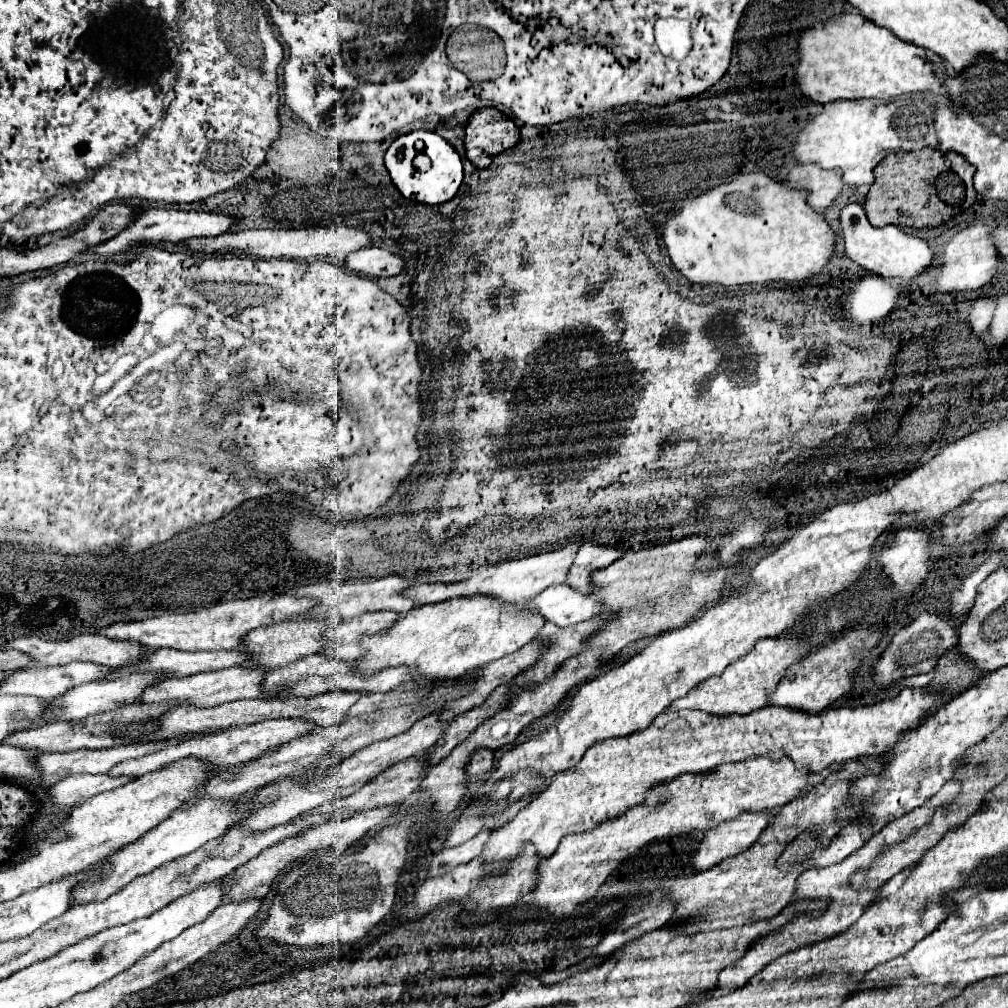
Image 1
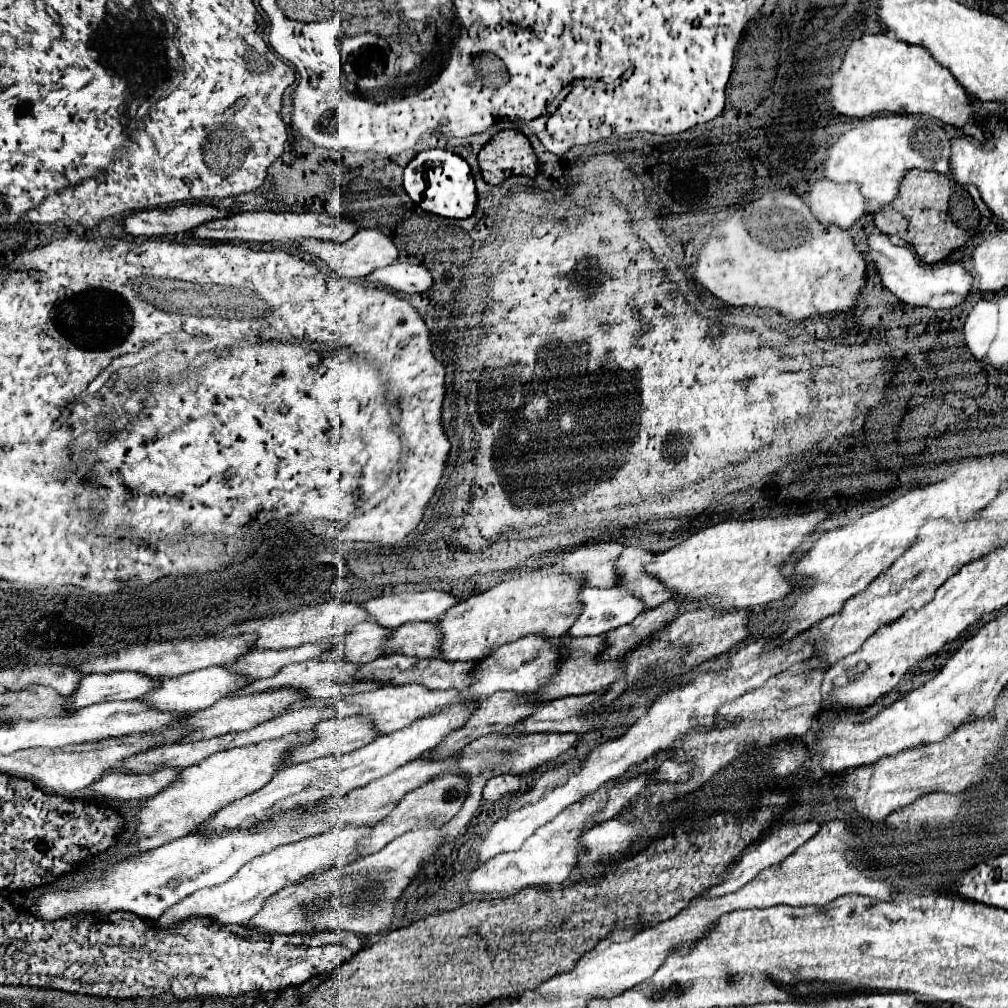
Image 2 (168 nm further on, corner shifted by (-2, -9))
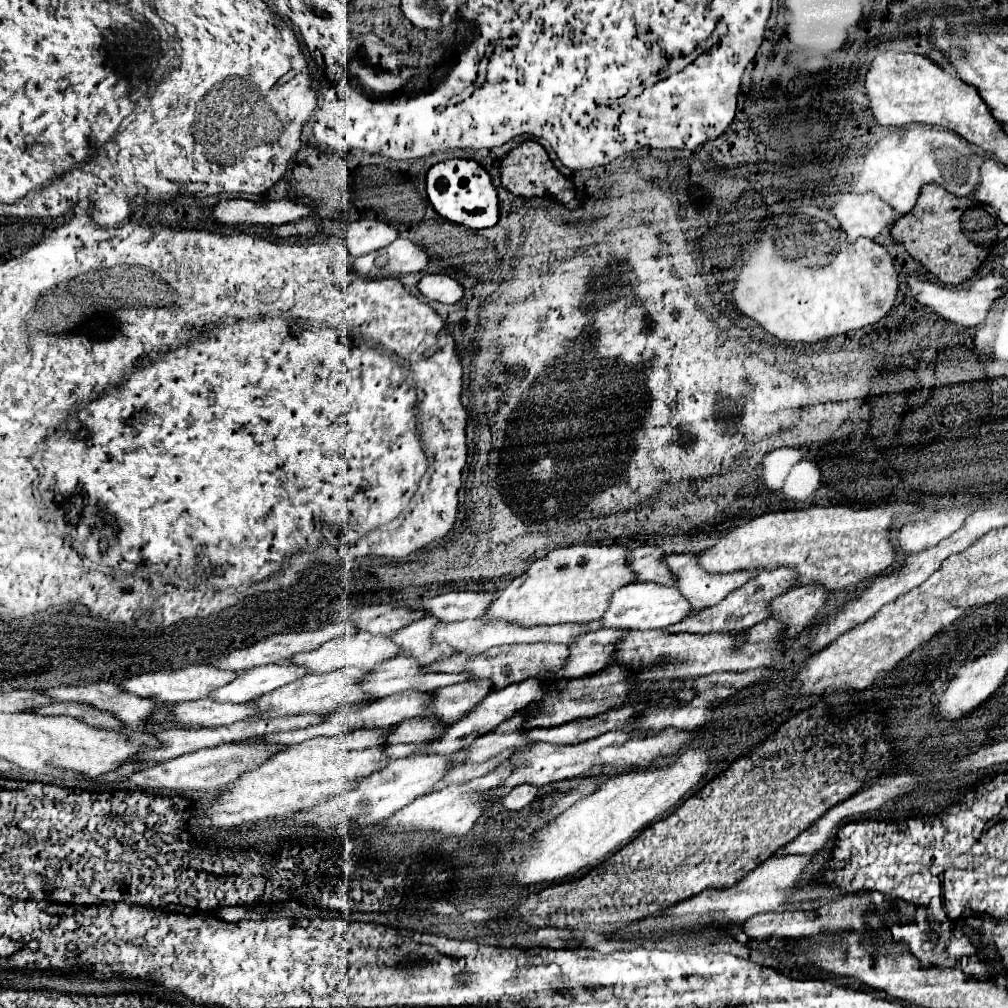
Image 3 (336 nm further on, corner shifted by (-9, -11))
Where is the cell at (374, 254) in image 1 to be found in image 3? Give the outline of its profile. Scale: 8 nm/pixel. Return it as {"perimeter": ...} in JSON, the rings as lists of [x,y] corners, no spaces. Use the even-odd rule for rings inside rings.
{"perimeter":[[[426,274],[420,276],[418,290],[428,298],[428,300],[438,300],[444,304],[456,304],[464,298],[464,288],[460,282],[446,274]]]}

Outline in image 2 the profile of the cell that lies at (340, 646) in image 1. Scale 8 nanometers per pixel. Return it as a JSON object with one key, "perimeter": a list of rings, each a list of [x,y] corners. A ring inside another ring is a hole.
{"perimeter":[[[407,622],[391,630],[383,650],[387,654],[403,654],[409,658],[431,658],[437,654],[439,640],[435,624],[429,622]]]}

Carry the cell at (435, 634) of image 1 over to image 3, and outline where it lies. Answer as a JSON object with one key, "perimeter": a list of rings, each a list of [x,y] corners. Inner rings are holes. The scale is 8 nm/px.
{"perimeter":[[[568,546],[536,560],[524,576],[514,578],[498,594],[486,612],[486,620],[506,620],[520,626],[592,622],[600,620],[616,588],[632,584],[634,572],[628,568],[626,546]]]}

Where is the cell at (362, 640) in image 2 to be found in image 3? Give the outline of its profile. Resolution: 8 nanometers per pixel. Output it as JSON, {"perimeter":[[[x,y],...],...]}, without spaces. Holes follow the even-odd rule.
{"perimeter":[[[432,616],[412,622],[400,632],[394,632],[390,638],[412,658],[420,660],[422,664],[446,660],[456,656],[452,648],[444,648],[444,644],[432,644],[432,628],[436,628],[440,620],[432,620]]]}

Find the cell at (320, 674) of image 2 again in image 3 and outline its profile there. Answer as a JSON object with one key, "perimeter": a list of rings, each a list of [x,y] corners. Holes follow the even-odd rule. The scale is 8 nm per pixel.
{"perimeter":[[[396,656],[386,662],[382,662],[374,672],[370,672],[360,686],[368,696],[384,698],[396,692],[404,690],[434,690],[436,686],[442,686],[442,676],[436,676],[436,672],[424,670],[424,664],[418,660],[412,660],[410,656]]]}

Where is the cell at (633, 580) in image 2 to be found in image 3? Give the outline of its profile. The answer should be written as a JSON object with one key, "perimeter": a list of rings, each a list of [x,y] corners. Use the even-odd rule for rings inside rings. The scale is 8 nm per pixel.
{"perimeter":[[[696,546],[694,552],[668,556],[666,564],[678,576],[678,588],[684,596],[688,596],[688,602],[694,608],[706,608],[718,604],[724,596],[744,586],[758,572],[758,570],[732,572],[732,574],[704,572],[704,568],[700,568],[696,560]]]}

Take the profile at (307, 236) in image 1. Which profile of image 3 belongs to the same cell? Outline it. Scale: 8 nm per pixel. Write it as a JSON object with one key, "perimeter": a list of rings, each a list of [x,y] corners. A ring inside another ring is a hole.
{"perimeter":[[[398,238],[388,248],[380,248],[372,254],[354,258],[354,270],[360,276],[398,276],[398,274],[422,274],[430,264],[428,254],[412,240]]]}

